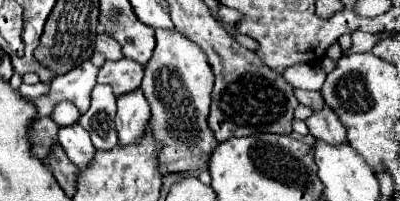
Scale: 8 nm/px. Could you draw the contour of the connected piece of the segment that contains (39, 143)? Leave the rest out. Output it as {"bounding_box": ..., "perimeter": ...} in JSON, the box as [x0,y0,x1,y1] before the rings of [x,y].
{"bounding_box":[29,117,59,159],"perimeter":[[[39,117],[33,121],[33,125],[29,129],[29,139],[33,145],[33,153],[39,159],[45,159],[51,153],[51,149],[55,145],[59,145],[57,129],[59,127],[55,127],[55,123],[51,123],[51,117]]]}

